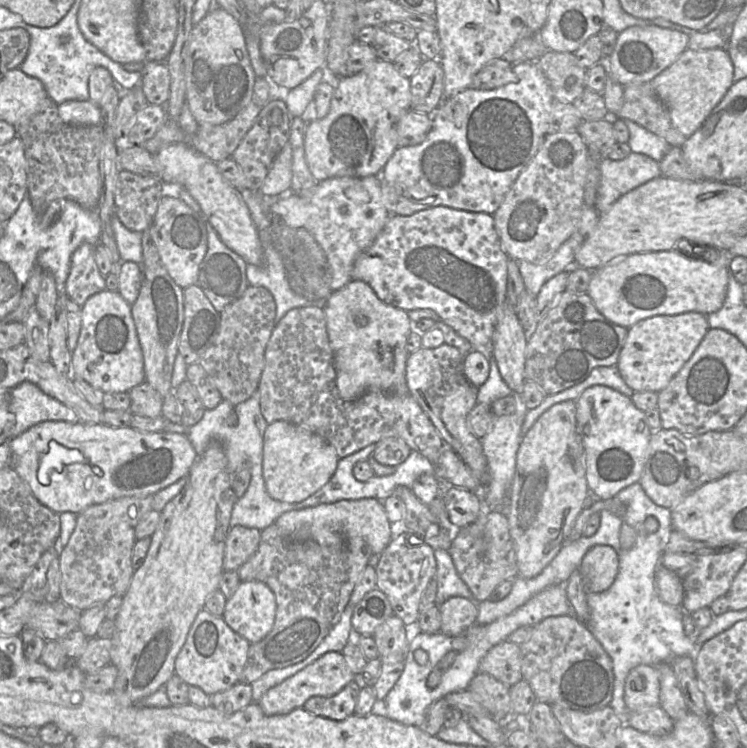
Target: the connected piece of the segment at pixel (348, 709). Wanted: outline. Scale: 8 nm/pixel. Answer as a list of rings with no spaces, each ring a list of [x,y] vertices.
[[[355,679],[344,687],[339,693],[322,697],[310,698],[303,708],[317,716],[342,721],[355,713],[358,696],[362,688],[359,679]]]

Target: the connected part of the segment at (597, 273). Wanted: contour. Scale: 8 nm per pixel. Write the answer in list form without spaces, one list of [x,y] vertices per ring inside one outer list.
[[[708,249],[702,258],[672,250],[641,252],[620,257],[592,271],[587,294],[597,310],[609,321],[630,328],[656,315],[717,312],[724,304],[730,275],[728,251]]]

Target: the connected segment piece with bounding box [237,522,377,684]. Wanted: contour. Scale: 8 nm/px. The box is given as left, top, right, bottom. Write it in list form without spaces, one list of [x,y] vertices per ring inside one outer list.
[[[274,522],[261,531],[256,552],[237,571],[241,581],[265,583],[273,591],[277,604],[273,628],[264,639],[250,645],[239,683],[251,684],[269,670],[285,668],[306,659],[338,623],[363,570],[377,558],[360,537],[352,538],[347,543],[337,530],[306,532],[310,534],[310,539],[294,540]]]

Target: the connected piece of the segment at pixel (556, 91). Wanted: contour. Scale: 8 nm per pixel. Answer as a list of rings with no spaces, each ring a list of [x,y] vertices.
[[[546,50],[535,62],[546,77],[554,99],[573,103],[586,89],[587,69],[579,65],[574,53]]]

